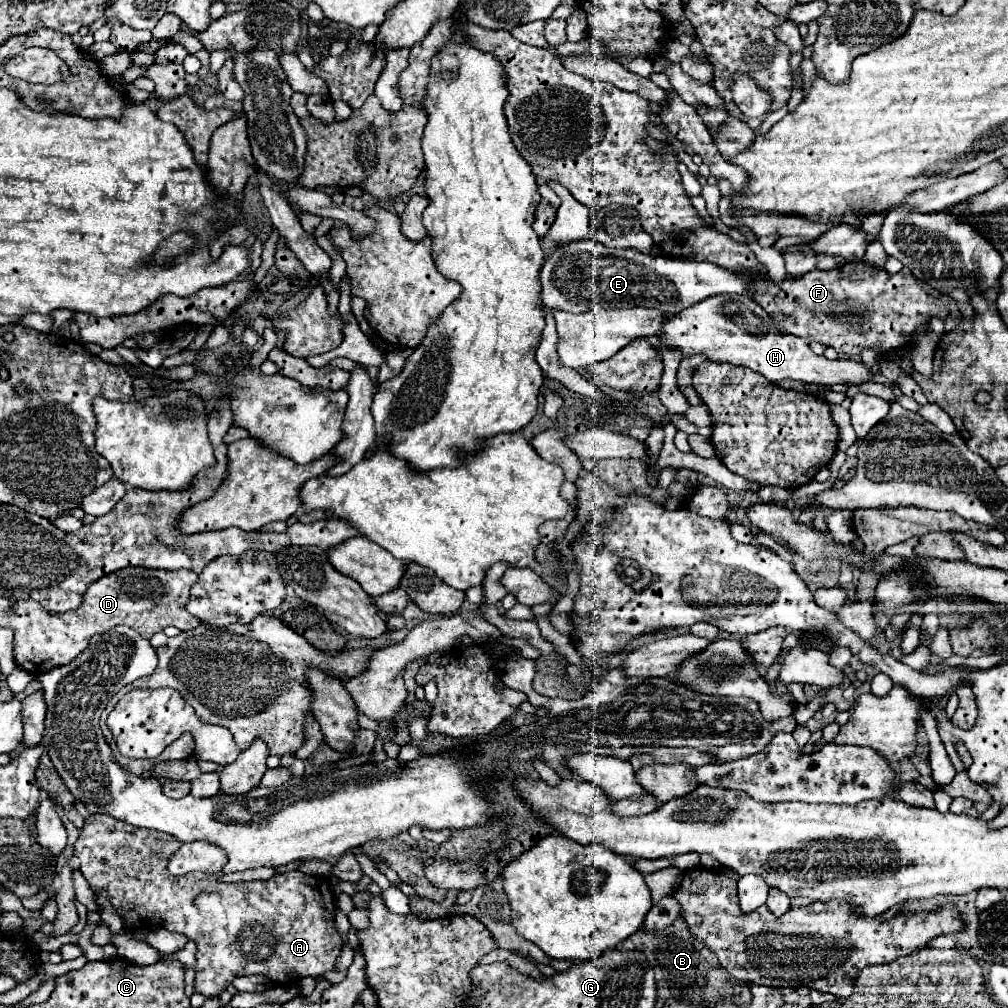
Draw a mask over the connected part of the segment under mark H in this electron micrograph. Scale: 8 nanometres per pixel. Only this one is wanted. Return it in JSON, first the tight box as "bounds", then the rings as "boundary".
{"bounds":[659,293,871,389],"boundary":[[[749,293],[713,295],[703,303],[695,303],[695,307],[687,307],[687,311],[677,313],[667,323],[663,323],[659,339],[659,347],[677,349],[683,357],[705,355],[713,363],[749,367],[751,371],[761,373],[769,383],[797,379],[837,389],[837,385],[859,385],[871,379],[869,369],[863,363],[845,359],[829,361],[827,357],[813,355],[805,339],[779,333],[775,321],[751,299]]]}

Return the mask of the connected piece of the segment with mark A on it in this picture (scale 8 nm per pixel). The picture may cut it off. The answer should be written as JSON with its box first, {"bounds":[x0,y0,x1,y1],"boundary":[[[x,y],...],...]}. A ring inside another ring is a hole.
{"bounds":[75,815,341,997],"boundary":[[[89,815],[75,843],[75,855],[81,861],[81,873],[89,887],[99,893],[105,891],[111,907],[123,919],[127,931],[147,927],[163,927],[185,935],[197,945],[195,963],[195,991],[205,997],[219,997],[227,985],[239,975],[267,975],[277,985],[287,981],[287,973],[297,971],[301,977],[323,975],[333,969],[341,951],[341,937],[335,929],[335,901],[329,879],[305,875],[301,871],[277,873],[269,881],[249,883],[221,883],[207,873],[187,873],[175,877],[167,871],[167,859],[179,843],[175,837],[151,829],[137,829],[121,823],[109,815]]]}

